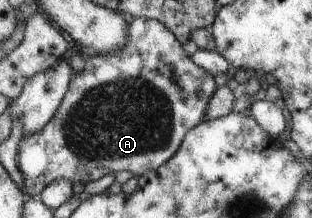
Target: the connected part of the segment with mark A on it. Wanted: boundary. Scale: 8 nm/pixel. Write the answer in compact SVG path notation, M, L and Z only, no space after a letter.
M134 18L131 26L128 27L128 41L126 41L126 45L122 49L110 51L106 55L104 53L100 53L100 55L90 53L90 57L86 59L84 69L72 76L66 95L64 95L54 115L44 125L44 129L40 133L26 133L20 139L16 161L25 185L23 194L27 195L28 198L36 198L56 179L67 179L72 183L80 181L80 183L87 184L90 181L96 181L100 177L108 175L108 173L118 173L118 171L124 171L125 169L130 171L132 175L135 175L135 179L142 174L148 173L148 171L158 169L158 167L168 162L168 159L171 159L176 154L176 151L179 151L183 139L187 137L188 131L191 131L192 127L198 126L200 122L205 120L208 103L211 103L212 95L215 95L217 89L213 75L210 75L208 71L204 71L204 68L198 67L194 60L186 55L180 40L166 24L152 18Z

